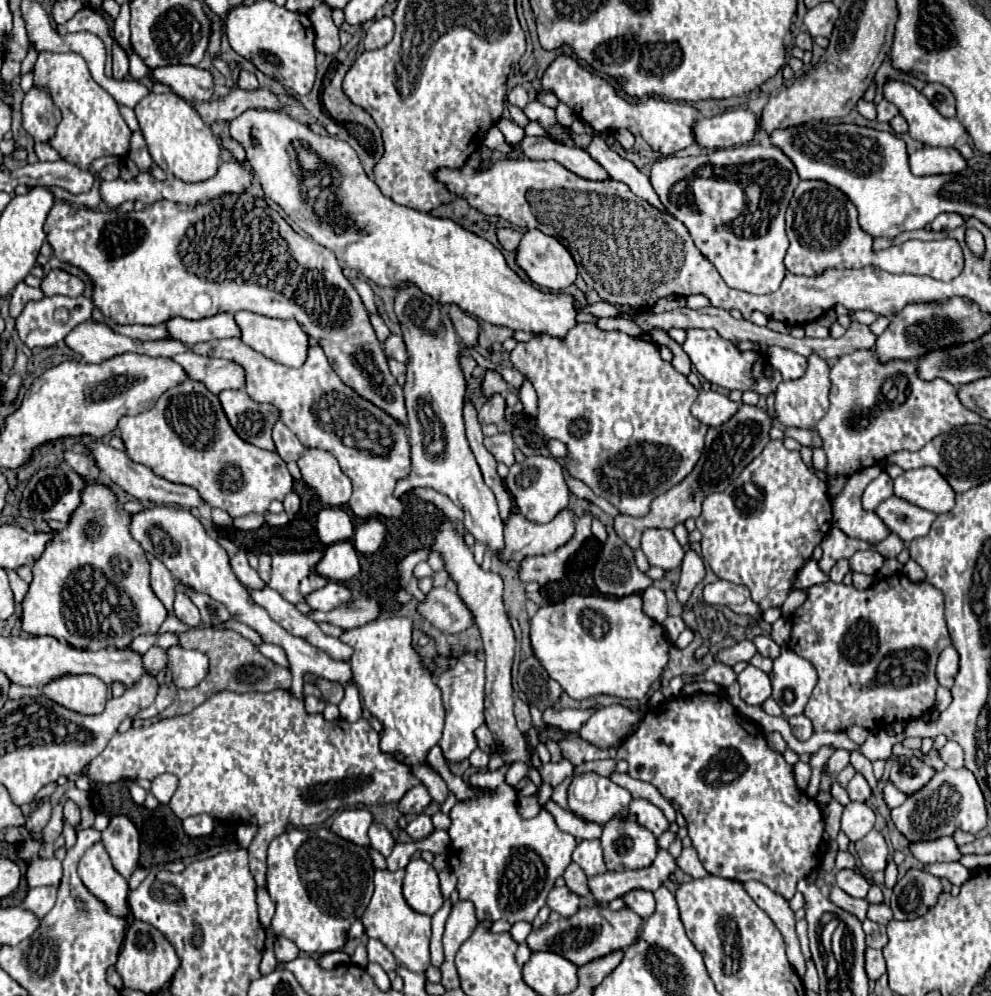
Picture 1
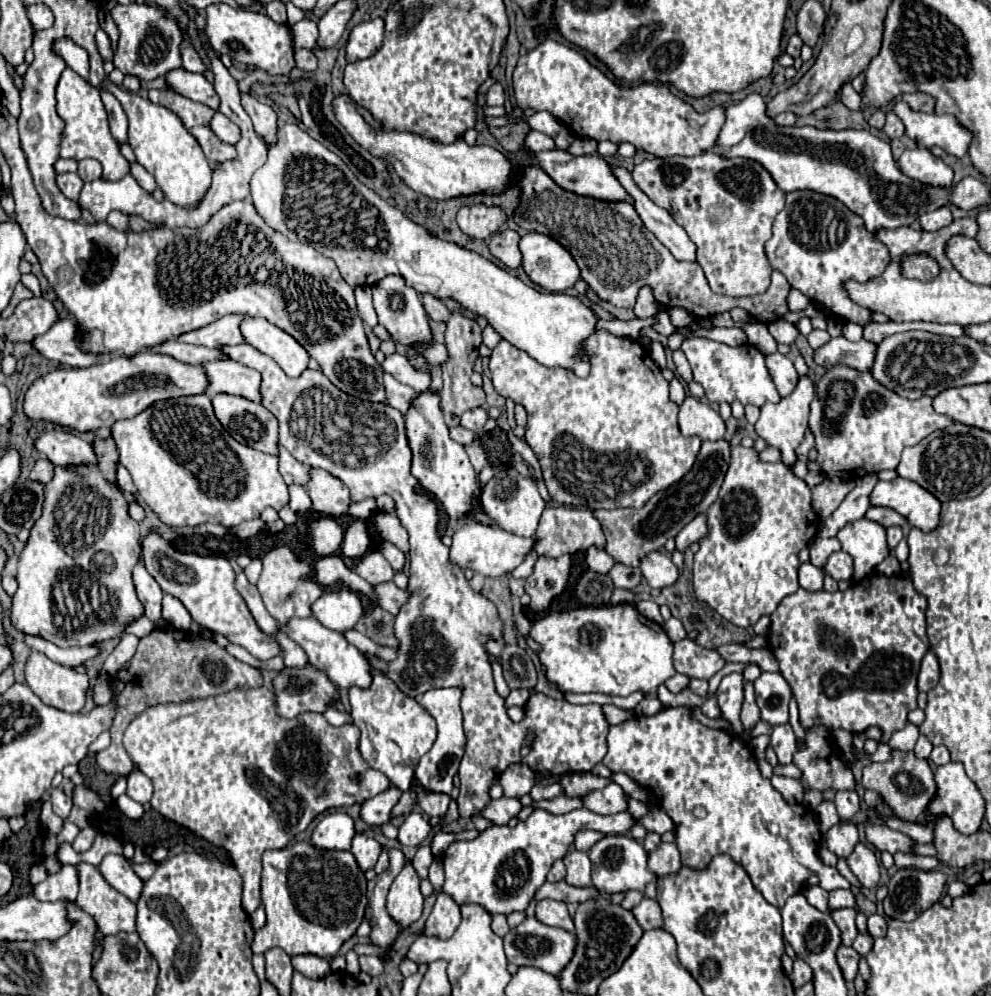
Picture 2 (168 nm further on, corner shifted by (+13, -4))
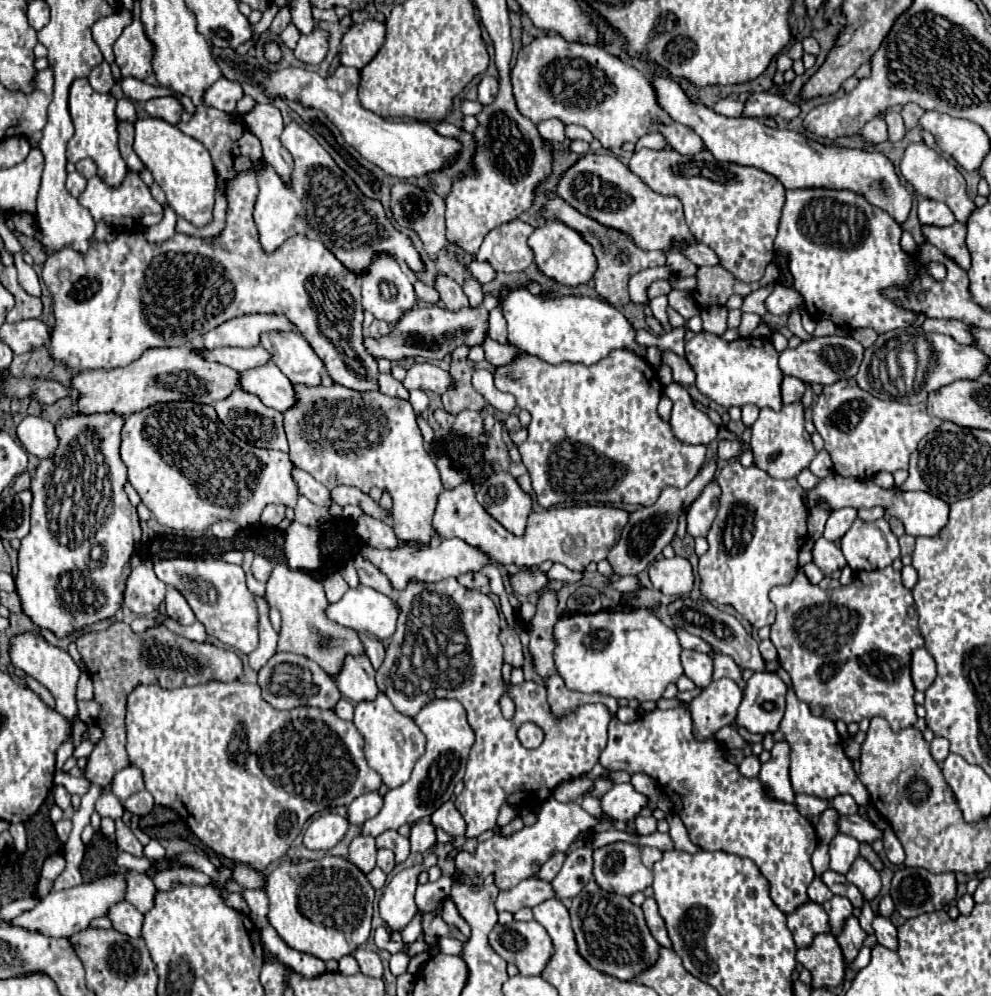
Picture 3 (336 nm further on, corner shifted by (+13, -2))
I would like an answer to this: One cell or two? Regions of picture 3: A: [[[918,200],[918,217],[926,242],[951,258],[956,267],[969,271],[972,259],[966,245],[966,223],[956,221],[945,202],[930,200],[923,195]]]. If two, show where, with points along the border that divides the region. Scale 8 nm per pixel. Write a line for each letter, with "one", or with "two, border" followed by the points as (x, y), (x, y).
A: two, border (956, 221), (942, 227), (928, 224), (922, 225)

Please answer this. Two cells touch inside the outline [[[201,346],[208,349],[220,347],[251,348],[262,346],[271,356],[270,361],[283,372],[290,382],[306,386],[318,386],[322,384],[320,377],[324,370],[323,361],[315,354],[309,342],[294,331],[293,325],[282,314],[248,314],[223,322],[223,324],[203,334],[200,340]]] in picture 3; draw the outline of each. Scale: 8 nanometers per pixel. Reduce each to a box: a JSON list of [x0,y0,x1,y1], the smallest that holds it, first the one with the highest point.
[[201,314,294,348],[259,331,323,386]]

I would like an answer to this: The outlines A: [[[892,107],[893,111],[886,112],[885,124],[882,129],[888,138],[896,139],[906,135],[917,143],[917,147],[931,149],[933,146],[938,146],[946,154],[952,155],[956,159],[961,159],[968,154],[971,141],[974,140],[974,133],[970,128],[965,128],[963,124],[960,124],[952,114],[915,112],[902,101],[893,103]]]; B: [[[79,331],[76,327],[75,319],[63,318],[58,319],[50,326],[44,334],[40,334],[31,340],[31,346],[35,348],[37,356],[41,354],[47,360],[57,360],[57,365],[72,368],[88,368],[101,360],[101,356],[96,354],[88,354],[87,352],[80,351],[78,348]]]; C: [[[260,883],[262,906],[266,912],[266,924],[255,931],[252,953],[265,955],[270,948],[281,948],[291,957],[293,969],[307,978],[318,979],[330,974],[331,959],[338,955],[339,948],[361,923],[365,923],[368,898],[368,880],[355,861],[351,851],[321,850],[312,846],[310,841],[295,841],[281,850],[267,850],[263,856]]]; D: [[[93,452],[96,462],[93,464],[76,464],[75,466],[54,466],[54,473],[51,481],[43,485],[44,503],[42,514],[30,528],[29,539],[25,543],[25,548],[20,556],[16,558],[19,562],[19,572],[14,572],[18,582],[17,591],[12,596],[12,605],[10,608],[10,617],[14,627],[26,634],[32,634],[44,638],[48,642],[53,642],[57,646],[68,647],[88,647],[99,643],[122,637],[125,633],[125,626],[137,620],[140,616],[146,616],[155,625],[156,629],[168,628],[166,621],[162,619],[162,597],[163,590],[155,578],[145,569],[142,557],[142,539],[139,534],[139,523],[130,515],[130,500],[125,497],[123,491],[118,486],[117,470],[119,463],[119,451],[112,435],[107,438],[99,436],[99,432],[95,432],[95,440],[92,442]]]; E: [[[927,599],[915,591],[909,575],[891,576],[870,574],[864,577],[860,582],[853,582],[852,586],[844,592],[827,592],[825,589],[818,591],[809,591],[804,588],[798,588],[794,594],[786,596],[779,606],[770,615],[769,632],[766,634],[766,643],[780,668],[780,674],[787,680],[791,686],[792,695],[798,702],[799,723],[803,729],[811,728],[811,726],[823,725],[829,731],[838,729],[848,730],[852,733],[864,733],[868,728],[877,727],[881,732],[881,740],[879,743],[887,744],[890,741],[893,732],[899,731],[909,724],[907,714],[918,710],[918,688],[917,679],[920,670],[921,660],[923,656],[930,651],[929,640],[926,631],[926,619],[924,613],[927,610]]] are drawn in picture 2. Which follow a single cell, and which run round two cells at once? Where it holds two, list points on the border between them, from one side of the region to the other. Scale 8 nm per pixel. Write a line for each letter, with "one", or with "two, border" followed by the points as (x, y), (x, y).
A: two, border (894, 110), (894, 113), (902, 121), (906, 134)
B: one
C: two, border (292, 956), (311, 953), (330, 959)
D: two, border (140, 559), (131, 570), (131, 579), (136, 596), (142, 603), (144, 614)
E: one

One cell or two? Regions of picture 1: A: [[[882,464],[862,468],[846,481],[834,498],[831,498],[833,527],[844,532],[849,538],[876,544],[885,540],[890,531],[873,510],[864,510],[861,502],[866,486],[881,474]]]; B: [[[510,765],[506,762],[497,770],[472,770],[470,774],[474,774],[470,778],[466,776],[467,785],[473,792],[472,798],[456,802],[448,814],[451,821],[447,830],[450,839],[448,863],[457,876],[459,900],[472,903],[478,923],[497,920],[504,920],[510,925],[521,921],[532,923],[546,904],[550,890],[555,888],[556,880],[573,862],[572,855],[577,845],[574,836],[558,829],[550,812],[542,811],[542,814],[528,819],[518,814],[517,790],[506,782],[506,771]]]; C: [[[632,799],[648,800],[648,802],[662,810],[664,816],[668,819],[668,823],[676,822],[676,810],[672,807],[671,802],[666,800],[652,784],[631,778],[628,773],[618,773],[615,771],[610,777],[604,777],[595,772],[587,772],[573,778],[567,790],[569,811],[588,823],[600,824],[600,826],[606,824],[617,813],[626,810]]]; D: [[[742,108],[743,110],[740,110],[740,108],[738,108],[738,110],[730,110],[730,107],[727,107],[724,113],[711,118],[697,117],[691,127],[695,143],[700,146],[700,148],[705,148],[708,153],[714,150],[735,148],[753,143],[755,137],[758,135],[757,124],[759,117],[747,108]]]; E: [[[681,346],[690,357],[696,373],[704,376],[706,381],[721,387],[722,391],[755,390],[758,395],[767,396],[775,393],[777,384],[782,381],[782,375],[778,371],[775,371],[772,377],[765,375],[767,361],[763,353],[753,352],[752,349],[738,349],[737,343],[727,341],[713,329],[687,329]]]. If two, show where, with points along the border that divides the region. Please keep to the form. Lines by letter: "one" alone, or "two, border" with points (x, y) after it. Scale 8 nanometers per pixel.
A: one
B: one
C: two, border (608, 777), (615, 783), (625, 787), (633, 798)
D: one
E: one

